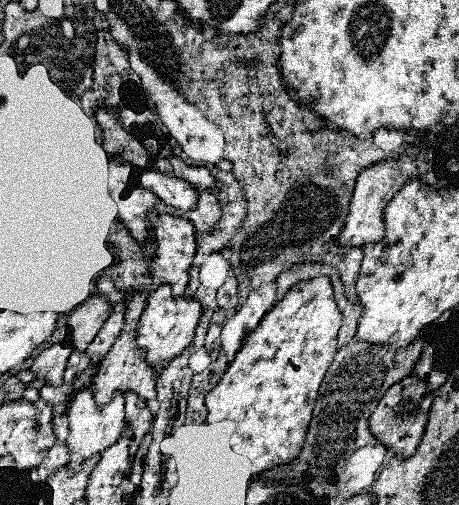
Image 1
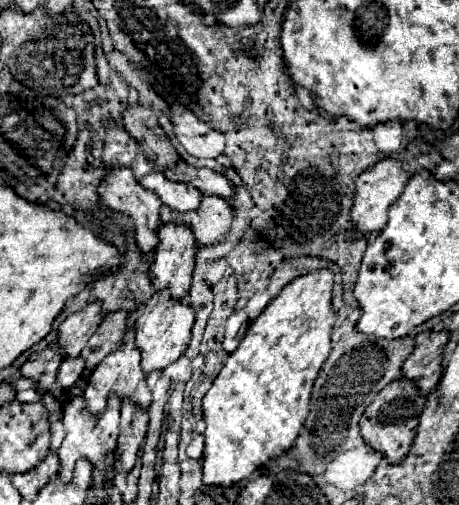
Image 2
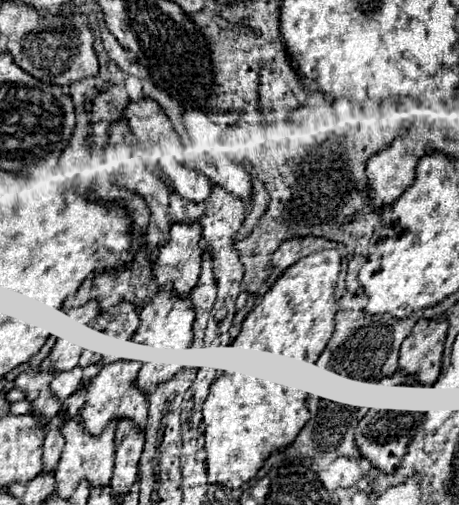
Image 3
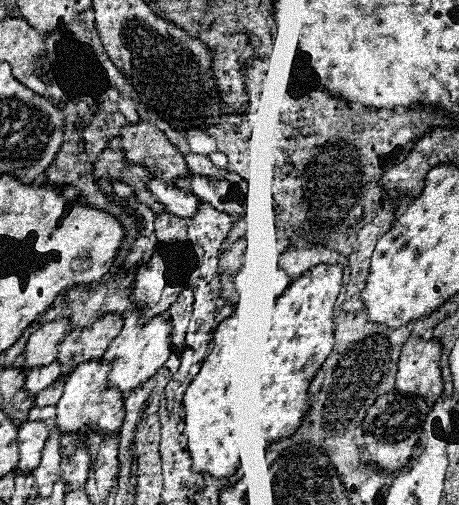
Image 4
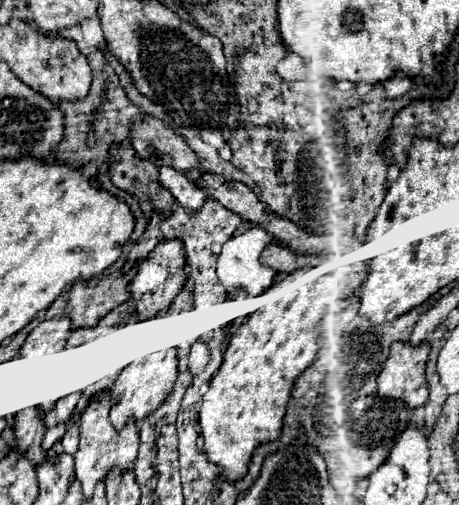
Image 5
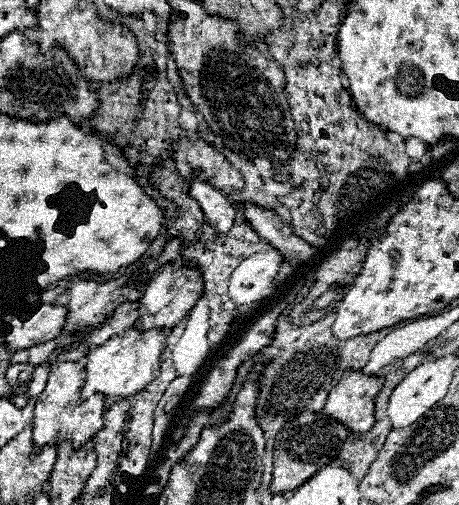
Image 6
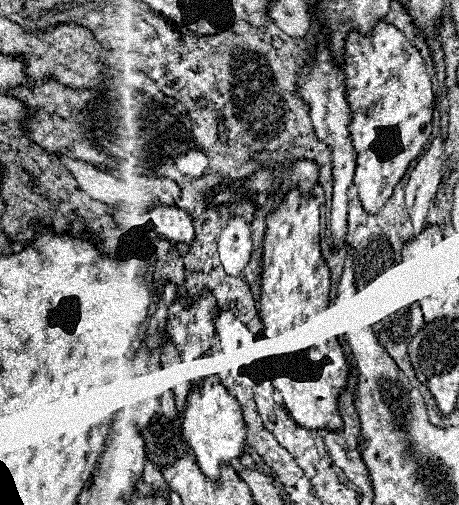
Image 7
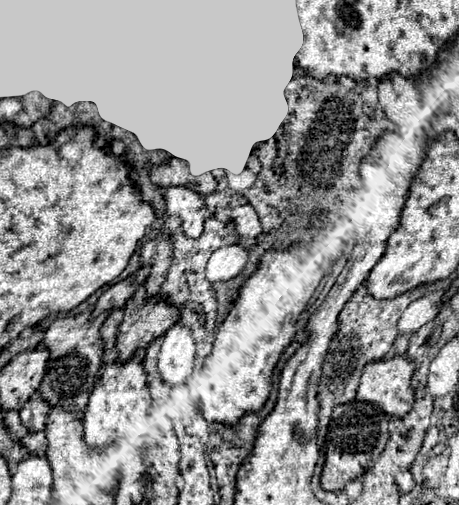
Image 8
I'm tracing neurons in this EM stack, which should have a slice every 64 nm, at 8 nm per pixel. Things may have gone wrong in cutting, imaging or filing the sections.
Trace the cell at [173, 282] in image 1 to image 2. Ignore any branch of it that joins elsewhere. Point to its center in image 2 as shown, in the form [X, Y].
[173, 269]

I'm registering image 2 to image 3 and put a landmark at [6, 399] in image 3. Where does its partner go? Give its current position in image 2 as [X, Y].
[4, 389]

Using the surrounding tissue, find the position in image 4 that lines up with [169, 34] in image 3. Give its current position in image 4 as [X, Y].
[159, 50]

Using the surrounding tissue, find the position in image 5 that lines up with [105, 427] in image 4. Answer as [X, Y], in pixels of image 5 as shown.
[126, 448]

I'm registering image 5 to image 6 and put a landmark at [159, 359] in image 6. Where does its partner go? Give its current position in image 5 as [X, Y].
[167, 375]

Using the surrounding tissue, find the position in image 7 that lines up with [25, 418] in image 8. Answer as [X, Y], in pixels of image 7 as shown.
[147, 504]

